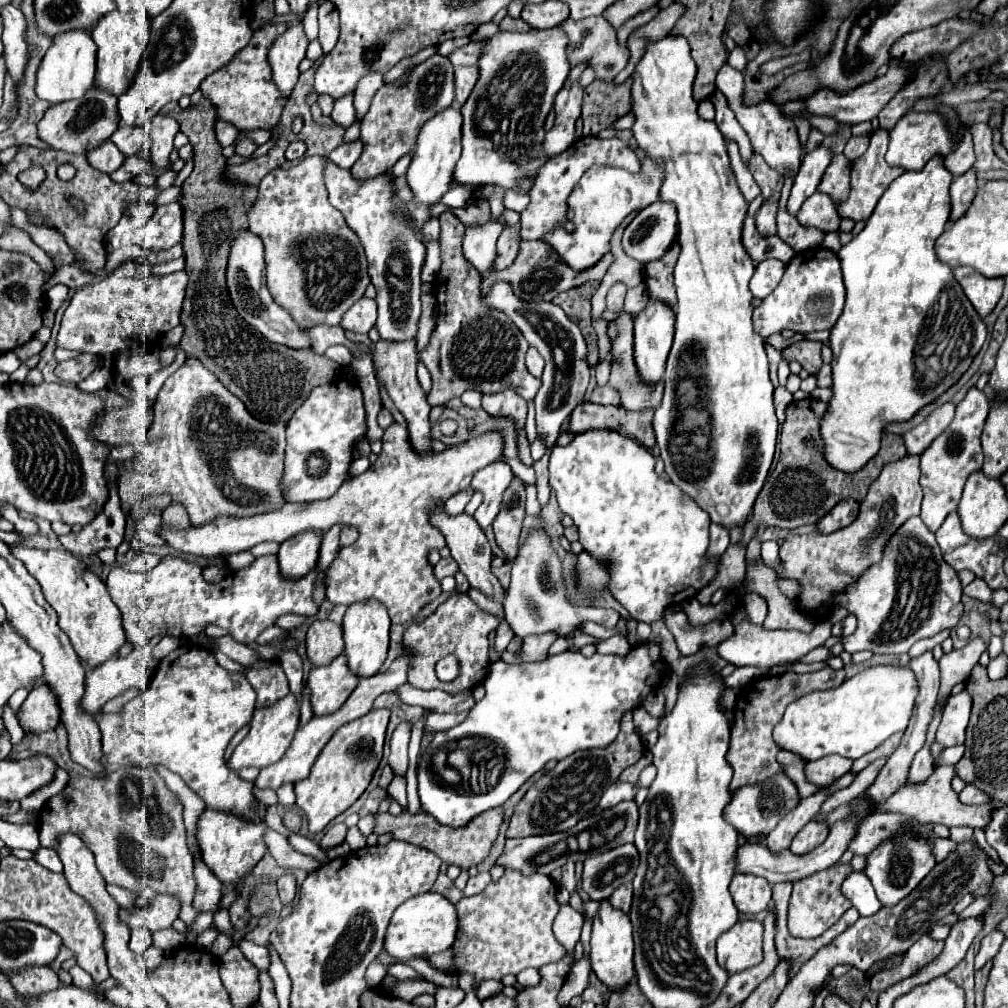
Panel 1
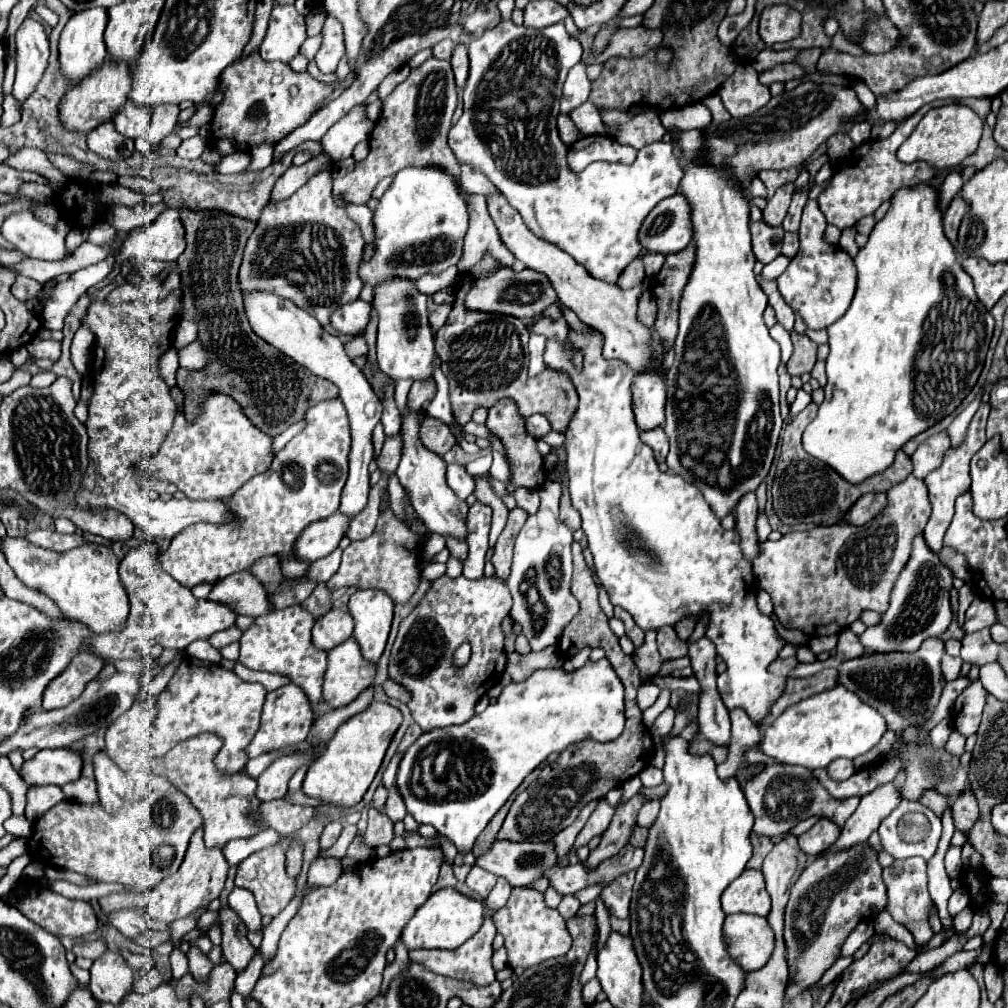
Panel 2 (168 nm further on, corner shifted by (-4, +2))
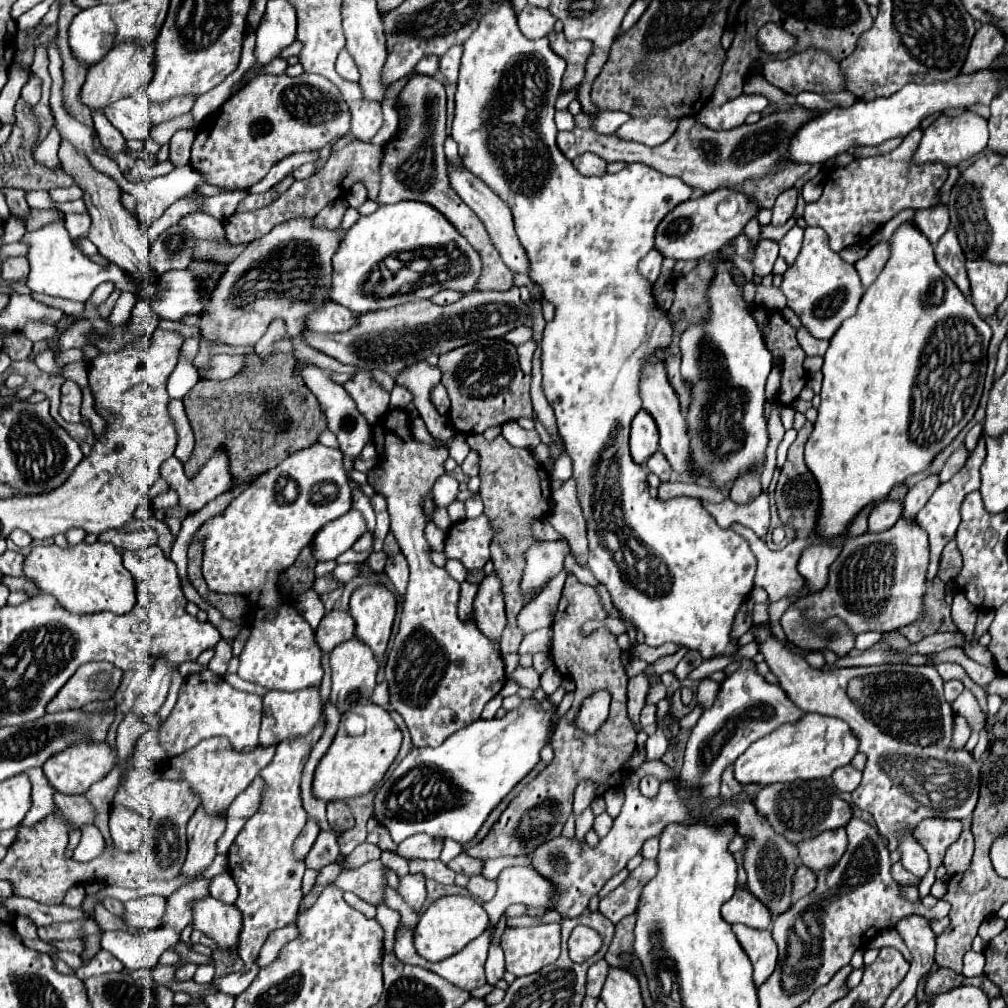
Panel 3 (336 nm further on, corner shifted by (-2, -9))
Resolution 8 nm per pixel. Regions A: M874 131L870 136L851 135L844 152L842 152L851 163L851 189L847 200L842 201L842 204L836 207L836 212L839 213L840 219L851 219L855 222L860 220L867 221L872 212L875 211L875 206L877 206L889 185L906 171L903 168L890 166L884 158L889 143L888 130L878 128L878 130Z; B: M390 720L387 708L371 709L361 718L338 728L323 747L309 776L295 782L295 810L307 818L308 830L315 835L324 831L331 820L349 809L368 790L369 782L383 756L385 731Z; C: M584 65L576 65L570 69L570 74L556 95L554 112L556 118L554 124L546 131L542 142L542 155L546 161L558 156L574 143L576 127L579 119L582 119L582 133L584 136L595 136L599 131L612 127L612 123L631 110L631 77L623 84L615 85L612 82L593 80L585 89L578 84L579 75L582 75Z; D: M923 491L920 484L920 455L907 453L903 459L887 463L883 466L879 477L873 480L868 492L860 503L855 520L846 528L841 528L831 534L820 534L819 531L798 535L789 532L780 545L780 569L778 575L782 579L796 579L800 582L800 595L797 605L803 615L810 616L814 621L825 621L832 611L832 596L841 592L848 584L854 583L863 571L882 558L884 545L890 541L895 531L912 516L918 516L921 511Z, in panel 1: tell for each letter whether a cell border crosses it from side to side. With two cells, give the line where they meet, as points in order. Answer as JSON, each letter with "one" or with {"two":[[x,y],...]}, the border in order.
{"A":{"two":[[870,136],[866,150],[851,163]]},"B":"one","C":{"two":[[584,89],[581,97],[581,118]]},"D":"one"}

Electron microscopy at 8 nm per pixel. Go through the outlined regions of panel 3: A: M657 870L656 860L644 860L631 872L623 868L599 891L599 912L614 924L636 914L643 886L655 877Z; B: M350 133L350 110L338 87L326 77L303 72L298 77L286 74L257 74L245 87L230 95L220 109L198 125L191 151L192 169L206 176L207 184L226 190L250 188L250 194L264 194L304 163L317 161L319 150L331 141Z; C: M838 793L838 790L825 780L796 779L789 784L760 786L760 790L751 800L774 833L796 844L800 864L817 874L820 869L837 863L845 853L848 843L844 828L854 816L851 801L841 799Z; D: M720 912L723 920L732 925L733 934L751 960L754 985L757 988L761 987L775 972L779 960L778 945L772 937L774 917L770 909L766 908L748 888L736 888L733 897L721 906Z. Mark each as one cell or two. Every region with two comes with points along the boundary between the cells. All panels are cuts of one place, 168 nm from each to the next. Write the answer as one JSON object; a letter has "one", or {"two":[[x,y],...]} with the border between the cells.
{"A":{"two":[[630,872],[622,882],[600,899]]},"B":{"two":[[318,150],[308,149],[288,154],[281,158],[250,188]]},"C":{"two":[[843,828],[824,830],[810,838],[795,843]]},"D":{"two":[[732,926],[736,922],[741,922],[753,928],[770,929]]}}

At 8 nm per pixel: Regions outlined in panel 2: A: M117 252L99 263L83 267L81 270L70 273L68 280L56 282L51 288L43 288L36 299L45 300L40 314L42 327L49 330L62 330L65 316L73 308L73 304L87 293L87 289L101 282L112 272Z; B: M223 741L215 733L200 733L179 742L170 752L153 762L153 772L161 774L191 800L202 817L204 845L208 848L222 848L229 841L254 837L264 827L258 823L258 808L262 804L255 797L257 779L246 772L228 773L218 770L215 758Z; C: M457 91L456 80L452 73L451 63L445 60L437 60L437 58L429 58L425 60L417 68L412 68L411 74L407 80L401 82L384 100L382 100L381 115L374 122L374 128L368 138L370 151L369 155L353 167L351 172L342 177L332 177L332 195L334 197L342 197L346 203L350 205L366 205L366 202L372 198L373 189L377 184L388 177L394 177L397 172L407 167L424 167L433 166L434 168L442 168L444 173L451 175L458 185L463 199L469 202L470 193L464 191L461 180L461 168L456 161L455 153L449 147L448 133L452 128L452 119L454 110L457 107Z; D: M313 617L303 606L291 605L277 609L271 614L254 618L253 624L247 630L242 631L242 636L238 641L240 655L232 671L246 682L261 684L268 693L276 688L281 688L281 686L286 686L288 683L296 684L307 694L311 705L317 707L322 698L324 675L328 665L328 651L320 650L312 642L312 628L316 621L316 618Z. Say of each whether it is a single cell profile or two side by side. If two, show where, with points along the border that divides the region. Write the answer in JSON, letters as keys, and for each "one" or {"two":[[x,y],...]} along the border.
{"A":"one","B":"one","C":"one","D":{"two":[[238,660],[251,669],[278,672],[290,682]]}}

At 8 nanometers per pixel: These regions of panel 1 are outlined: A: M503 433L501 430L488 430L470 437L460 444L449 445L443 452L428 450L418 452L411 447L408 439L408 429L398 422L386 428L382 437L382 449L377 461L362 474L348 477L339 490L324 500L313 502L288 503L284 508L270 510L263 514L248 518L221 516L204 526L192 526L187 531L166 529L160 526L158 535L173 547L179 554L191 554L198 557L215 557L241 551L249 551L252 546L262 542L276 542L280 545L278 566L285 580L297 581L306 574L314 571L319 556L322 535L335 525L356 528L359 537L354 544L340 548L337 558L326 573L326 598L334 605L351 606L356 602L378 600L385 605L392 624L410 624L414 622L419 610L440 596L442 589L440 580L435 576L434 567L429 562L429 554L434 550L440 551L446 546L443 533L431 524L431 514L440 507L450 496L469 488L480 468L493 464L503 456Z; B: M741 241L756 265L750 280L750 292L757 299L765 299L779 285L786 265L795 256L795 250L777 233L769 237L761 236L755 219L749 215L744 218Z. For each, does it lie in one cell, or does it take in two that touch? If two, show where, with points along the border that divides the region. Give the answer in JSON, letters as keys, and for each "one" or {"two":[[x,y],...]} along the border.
{"A":{"two":[[322,534],[313,528],[307,529],[285,539],[280,545]]},"B":{"two":[[755,264],[768,258],[776,258],[785,265]]}}

